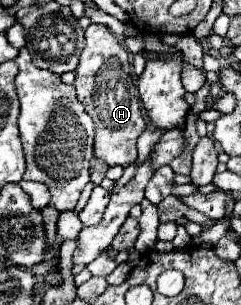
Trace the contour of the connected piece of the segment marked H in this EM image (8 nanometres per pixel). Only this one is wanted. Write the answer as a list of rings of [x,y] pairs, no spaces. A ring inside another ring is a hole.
[[[90,24],[86,28],[86,46],[80,54],[76,72],[76,94],[86,112],[96,124],[94,156],[108,166],[130,166],[136,162],[136,140],[146,130],[144,108],[136,90],[134,70],[128,52],[116,40],[116,36],[102,24]]]

